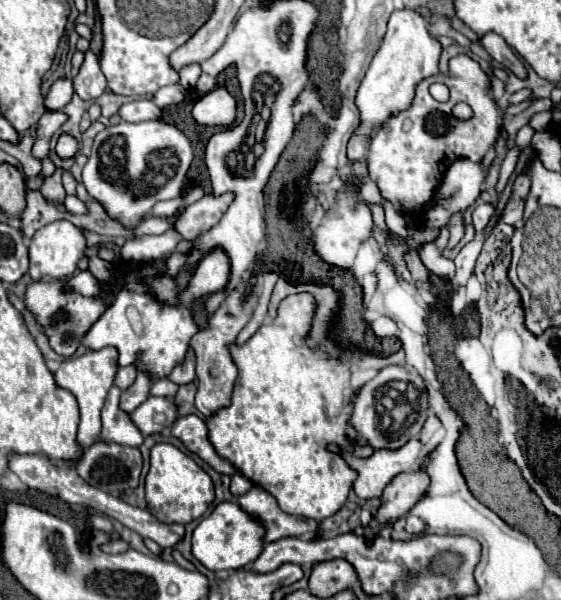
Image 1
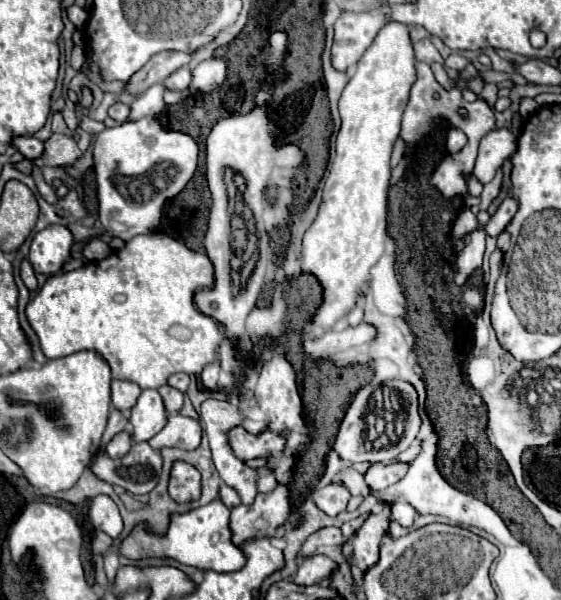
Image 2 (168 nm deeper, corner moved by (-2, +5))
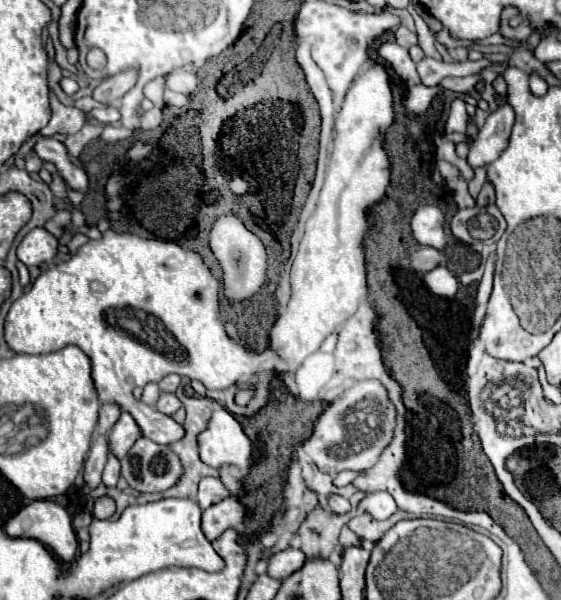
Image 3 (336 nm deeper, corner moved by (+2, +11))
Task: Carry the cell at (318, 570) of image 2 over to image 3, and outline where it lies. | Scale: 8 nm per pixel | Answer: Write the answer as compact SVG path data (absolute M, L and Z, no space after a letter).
M283 549L275 555L269 557L269 563L267 563L267 575L273 577L273 579L283 579L283 577L289 577L291 573L295 573L295 569L301 569L303 567L303 561L307 557L303 555L301 549Z

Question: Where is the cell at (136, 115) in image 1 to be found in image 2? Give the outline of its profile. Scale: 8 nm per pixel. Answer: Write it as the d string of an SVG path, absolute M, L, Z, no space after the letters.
M115 103L115 105L109 107L109 117L113 117L117 123L123 123L123 121L127 121L129 111L131 111L129 105L125 105L125 103Z

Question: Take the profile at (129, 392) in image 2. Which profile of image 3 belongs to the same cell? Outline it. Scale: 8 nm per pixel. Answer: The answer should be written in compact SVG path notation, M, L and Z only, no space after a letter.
M101 405L101 409L99 409L97 433L99 433L99 435L107 435L107 433L113 429L115 421L119 419L119 415L121 415L121 411L119 411L117 405Z

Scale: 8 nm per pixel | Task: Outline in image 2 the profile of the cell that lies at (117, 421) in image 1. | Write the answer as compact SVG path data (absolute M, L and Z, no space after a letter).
M119 431L117 435L113 435L113 439L105 445L105 451L111 455L111 457L123 457L129 447L133 443L133 437L129 431Z

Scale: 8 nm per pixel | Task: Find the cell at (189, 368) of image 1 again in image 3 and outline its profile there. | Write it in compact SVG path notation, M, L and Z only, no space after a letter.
M167 375L163 381L159 381L159 389L165 391L165 393L175 393L179 383L181 383L179 375Z

